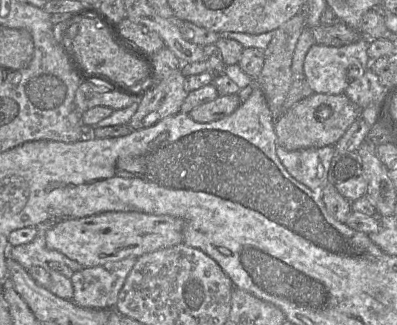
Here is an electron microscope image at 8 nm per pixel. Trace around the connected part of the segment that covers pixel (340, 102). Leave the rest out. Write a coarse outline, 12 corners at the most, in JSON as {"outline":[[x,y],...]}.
{"outline":[[314,92],[276,118],[278,145],[334,146],[361,110]]}

